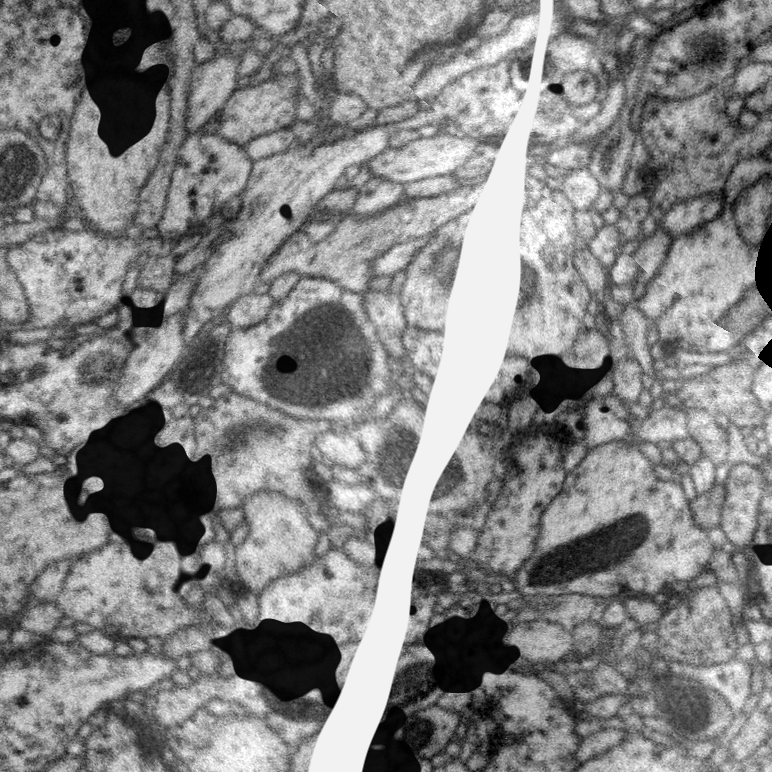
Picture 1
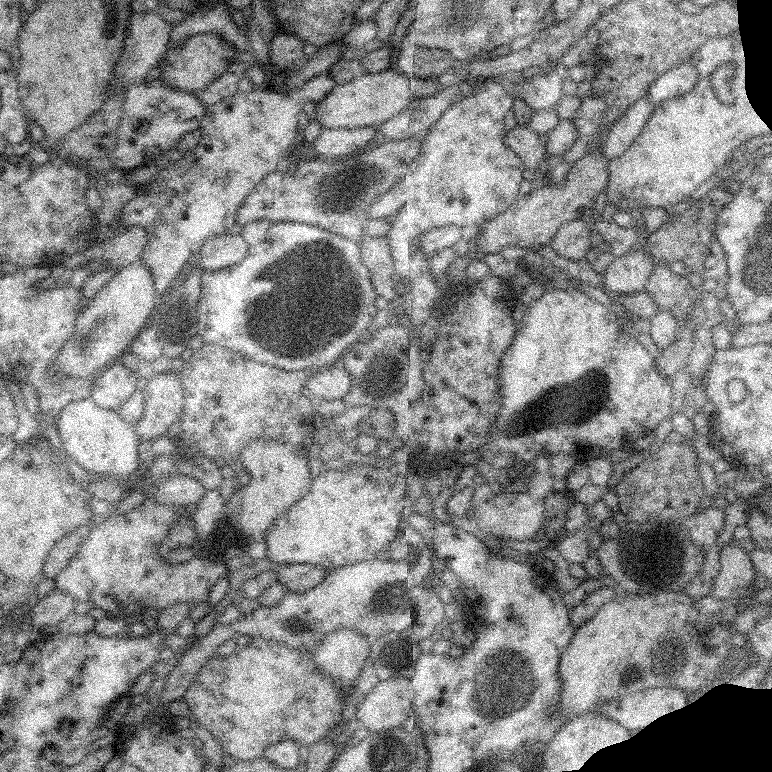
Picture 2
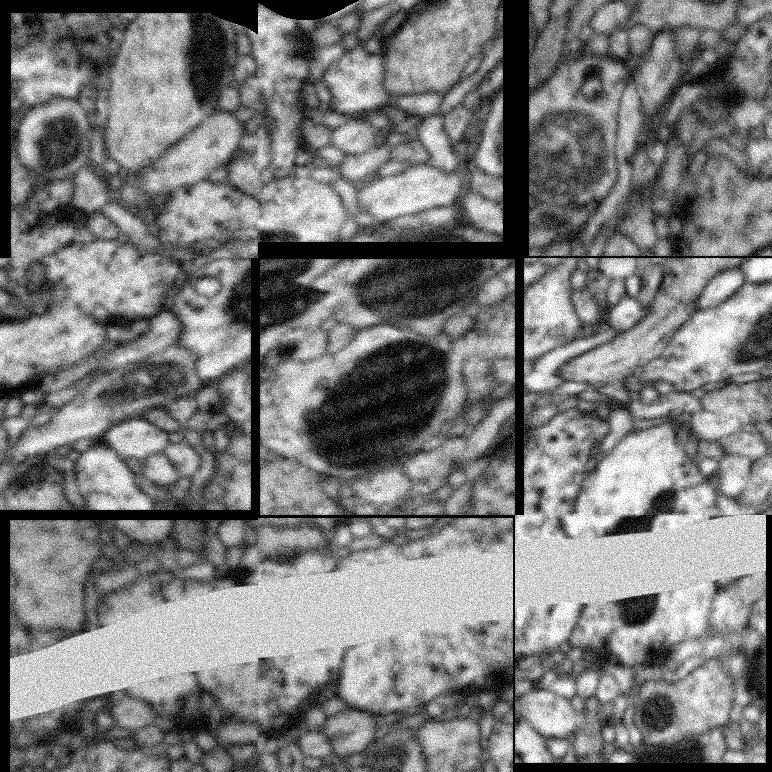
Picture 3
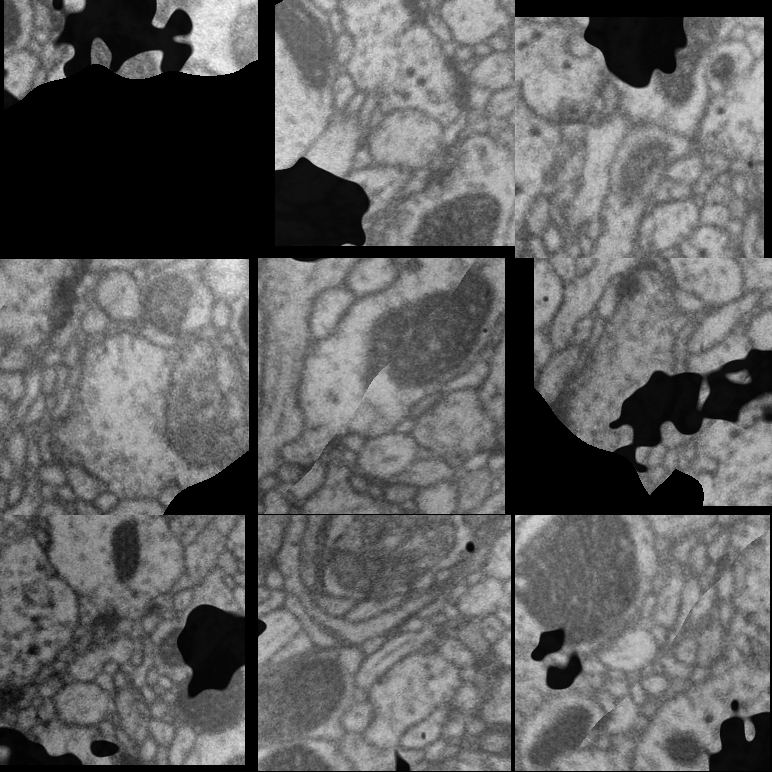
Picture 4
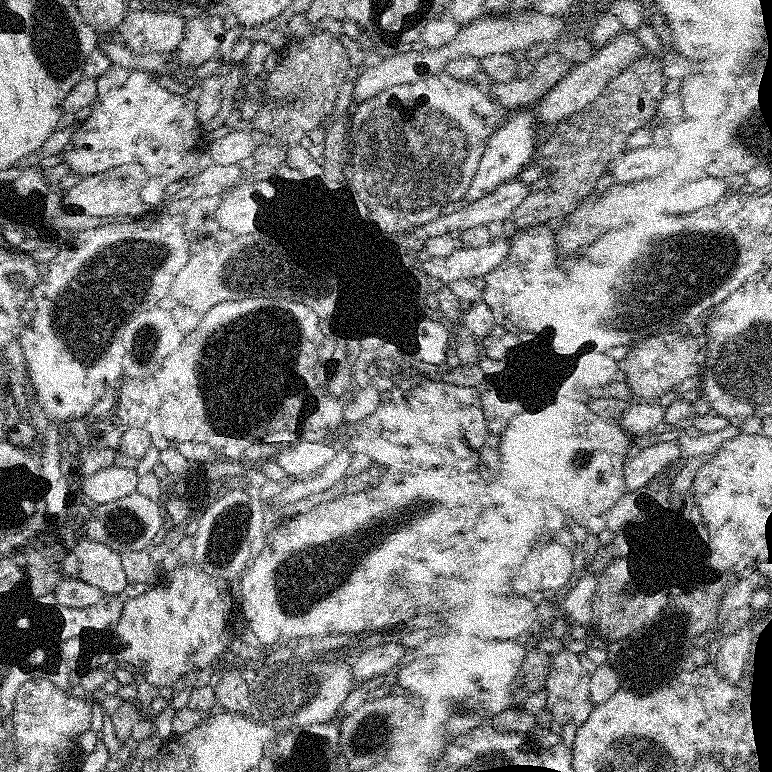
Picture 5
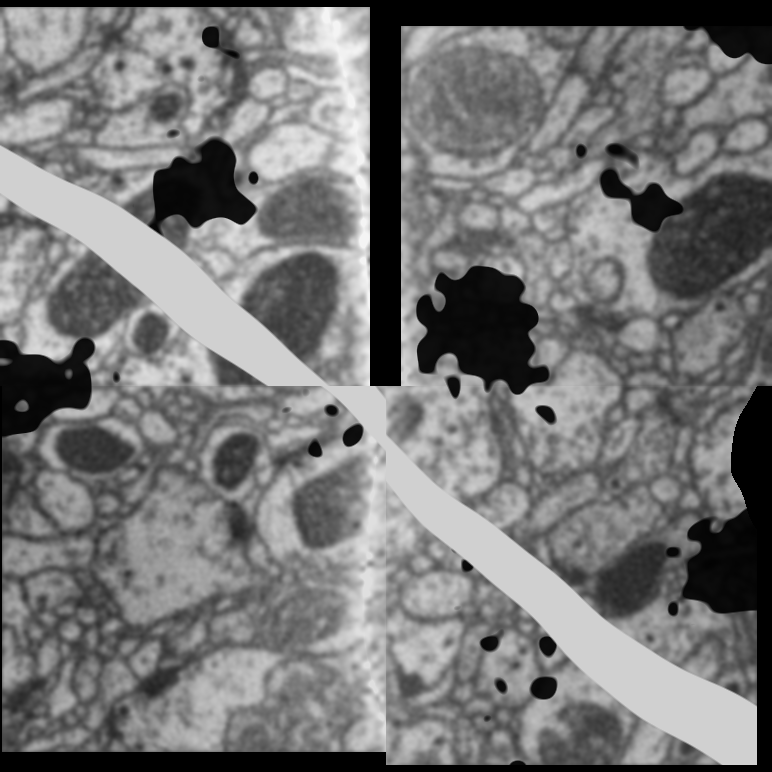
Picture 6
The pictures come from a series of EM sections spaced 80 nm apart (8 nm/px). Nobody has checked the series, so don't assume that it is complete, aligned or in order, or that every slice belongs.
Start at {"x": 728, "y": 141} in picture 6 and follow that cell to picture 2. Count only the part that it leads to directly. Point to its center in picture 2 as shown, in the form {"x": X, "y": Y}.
{"x": 682, "y": 79}

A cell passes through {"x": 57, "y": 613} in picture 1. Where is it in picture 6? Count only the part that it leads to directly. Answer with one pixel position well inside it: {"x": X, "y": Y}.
{"x": 44, "y": 591}

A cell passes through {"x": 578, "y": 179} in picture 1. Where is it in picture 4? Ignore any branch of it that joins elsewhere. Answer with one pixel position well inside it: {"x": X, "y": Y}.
{"x": 486, "y": 597}

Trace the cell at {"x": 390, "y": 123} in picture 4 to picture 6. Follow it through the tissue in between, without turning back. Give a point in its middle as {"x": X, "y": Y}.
{"x": 155, "y": 122}

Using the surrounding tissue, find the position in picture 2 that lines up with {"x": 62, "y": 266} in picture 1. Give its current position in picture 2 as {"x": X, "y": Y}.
{"x": 19, "y": 196}

